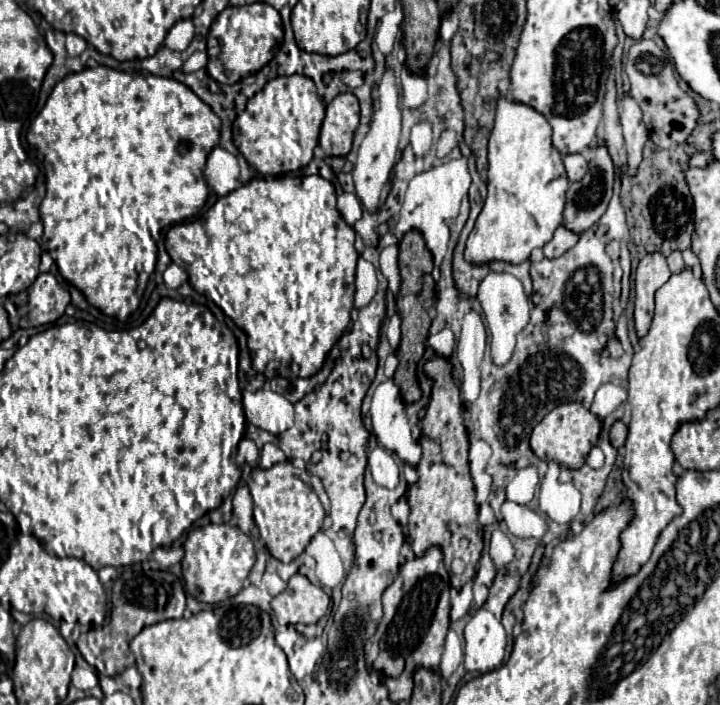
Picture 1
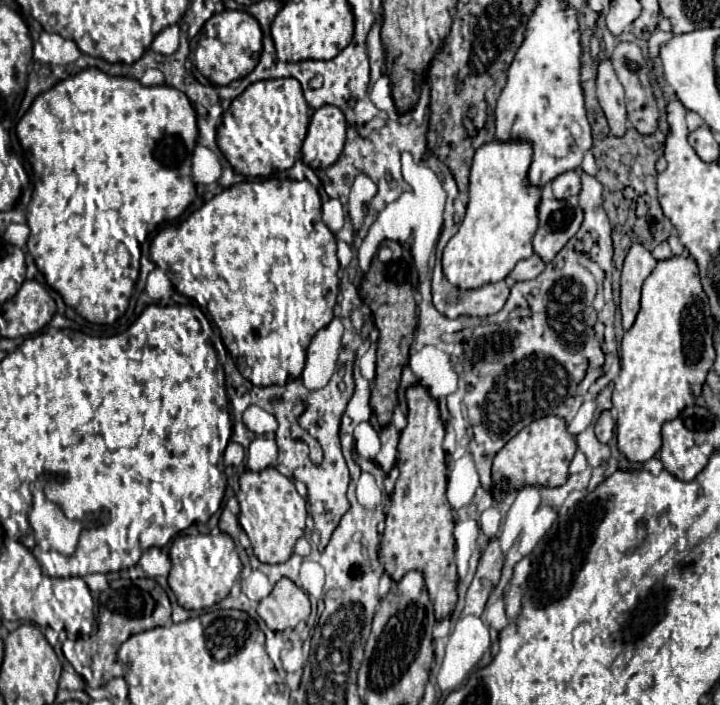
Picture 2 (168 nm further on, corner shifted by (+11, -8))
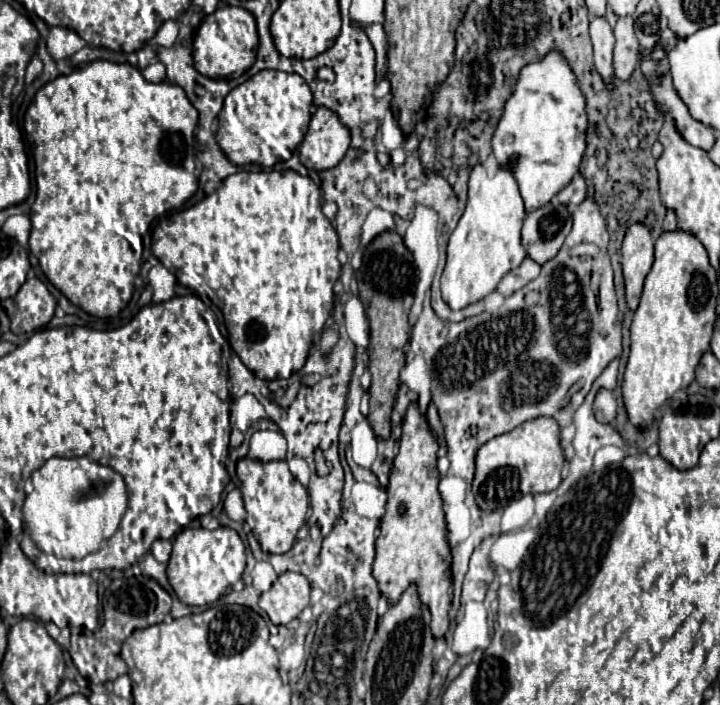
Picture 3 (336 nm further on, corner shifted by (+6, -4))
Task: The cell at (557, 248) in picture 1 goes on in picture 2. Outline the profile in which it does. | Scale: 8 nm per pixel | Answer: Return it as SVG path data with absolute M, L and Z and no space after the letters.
M531 255L529 259L523 259L523 261L519 261L515 265L515 269L511 271L513 273L513 281L535 279L543 269L545 269L545 263L537 255Z

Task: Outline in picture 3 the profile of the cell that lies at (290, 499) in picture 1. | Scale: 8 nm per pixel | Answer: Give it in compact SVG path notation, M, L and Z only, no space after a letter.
M238 461L238 479L242 481L242 497L246 509L246 519L254 519L252 533L256 535L264 553L286 553L294 541L298 531L306 525L308 511L308 491L302 483L290 473L286 461Z

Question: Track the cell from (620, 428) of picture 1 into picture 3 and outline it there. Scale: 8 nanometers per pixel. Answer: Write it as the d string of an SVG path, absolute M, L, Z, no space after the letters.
M598 391L596 399L594 399L594 415L598 421L602 423L612 423L616 419L616 399L612 395L612 391Z

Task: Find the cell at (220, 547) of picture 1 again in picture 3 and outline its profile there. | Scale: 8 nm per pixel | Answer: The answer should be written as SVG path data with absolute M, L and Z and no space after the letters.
M202 527L182 529L174 537L174 549L168 561L168 581L182 603L210 605L232 589L232 585L242 577L244 567L246 567L244 543L234 529L230 527L218 527L214 531Z

